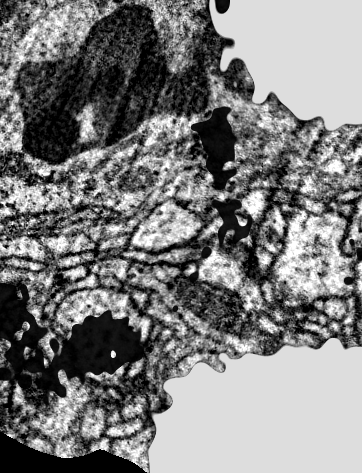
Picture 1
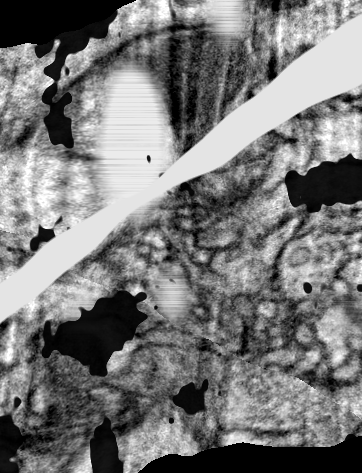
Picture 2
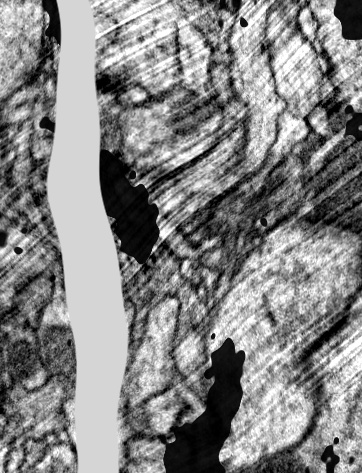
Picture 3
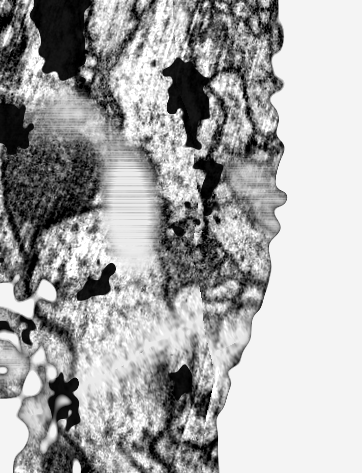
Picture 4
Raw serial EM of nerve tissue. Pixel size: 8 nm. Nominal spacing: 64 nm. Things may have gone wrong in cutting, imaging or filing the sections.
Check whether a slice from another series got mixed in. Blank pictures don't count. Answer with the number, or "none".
1

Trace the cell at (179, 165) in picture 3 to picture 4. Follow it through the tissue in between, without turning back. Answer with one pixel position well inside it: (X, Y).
(231, 150)

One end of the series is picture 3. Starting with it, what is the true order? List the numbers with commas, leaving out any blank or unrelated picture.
3, 2, 4

